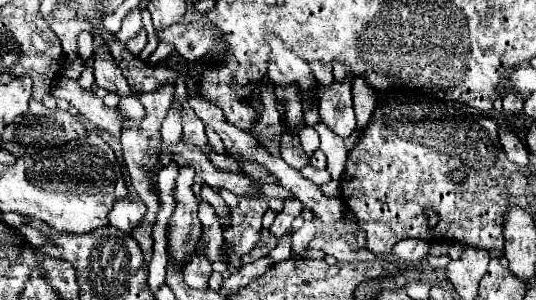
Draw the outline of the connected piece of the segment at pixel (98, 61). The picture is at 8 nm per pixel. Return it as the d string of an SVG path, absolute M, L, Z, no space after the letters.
M102 44L92 58L94 58L94 68L96 68L96 72L94 72L96 84L100 88L104 88L110 94L116 94L120 100L128 98L128 96L134 96L128 82L126 82L126 78L122 76L120 68L112 60L110 52L106 50L106 44Z

